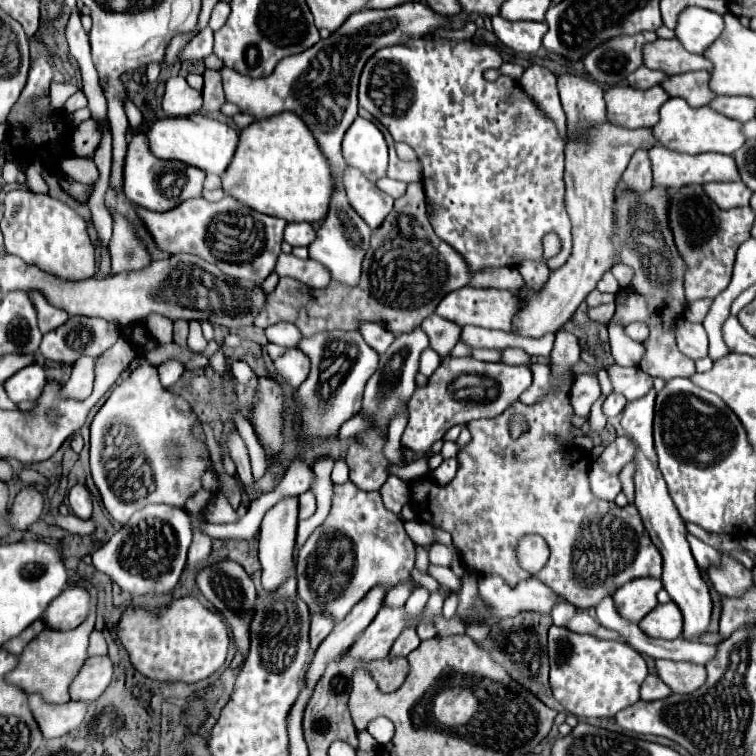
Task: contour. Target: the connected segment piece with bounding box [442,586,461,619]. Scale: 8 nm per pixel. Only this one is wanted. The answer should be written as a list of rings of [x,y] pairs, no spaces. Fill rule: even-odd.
[[[461,586],[451,593],[448,600],[445,600],[443,605],[443,616],[446,619],[451,619],[455,614],[458,606],[458,596],[457,592],[460,590]]]

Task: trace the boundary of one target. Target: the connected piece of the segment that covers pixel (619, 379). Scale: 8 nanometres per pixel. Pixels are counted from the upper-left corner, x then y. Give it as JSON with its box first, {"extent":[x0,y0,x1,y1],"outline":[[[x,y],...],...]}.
{"extent":[609,366,653,400],"outline":[[[611,366],[609,378],[613,382],[613,388],[621,394],[625,394],[627,400],[637,400],[645,396],[653,388],[653,378],[645,374],[641,368],[621,368],[621,366]]]}

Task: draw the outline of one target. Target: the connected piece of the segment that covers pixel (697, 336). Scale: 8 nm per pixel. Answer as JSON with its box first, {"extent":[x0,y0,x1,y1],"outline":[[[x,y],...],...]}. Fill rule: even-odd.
{"extent":[677,320,707,360],"outline":[[[683,320],[677,328],[677,346],[683,354],[687,354],[693,360],[707,356],[707,334],[703,324],[693,324],[689,320]]]}

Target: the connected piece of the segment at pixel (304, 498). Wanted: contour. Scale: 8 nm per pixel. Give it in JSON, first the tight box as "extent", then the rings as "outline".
{"extent":[299,490,315,520],"outline":[[[307,490],[299,496],[299,518],[305,520],[311,518],[313,514],[315,514],[315,496],[311,490]]]}

